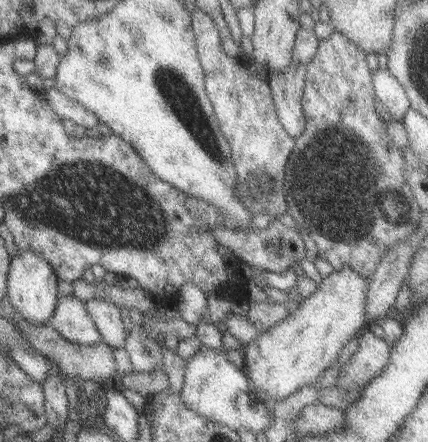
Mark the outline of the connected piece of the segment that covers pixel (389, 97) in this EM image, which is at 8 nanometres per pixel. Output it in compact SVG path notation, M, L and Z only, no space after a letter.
M379 67L373 72L373 88L387 119L391 122L403 123L404 116L409 110L409 99L400 82L388 68Z

